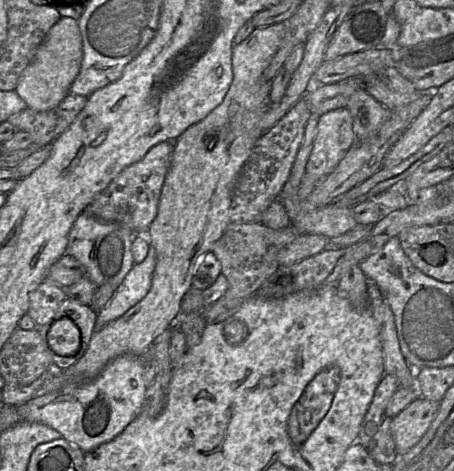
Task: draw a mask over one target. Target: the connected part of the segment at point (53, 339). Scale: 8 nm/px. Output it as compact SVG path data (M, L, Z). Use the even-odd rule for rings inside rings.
M68 317L54 320L47 334L50 349L60 356L76 355L81 347L81 333L78 326Z

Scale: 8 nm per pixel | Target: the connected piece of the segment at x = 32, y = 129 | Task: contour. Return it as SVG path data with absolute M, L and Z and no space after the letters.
M69 93L51 110L39 112L26 108L11 115L7 122L17 131L29 133L33 141L31 145L46 147L72 124L86 101L87 97L83 95Z

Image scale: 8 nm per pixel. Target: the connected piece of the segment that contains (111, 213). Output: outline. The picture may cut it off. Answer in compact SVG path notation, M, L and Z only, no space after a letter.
M174 141L158 143L138 162L126 167L98 193L83 211L104 222L126 226L135 234L145 233L157 215L166 174L170 168Z

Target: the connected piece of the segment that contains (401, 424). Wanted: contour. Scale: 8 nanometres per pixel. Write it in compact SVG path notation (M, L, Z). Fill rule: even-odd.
M417 397L392 418L390 429L399 455L407 453L422 439L438 409L438 402Z

